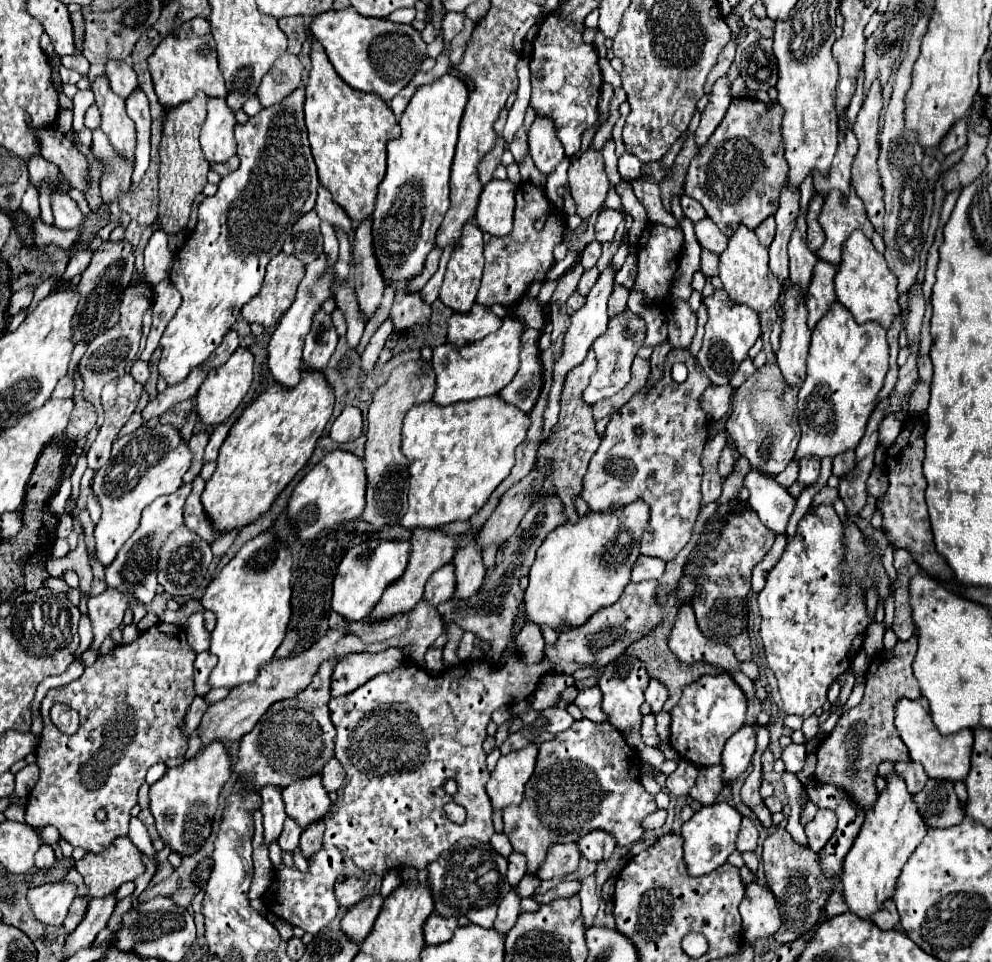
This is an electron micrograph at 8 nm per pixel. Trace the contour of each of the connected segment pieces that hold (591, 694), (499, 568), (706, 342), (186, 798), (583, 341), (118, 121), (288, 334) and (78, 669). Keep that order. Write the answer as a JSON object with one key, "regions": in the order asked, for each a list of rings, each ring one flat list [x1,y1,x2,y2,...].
{"regions":[[[597,685,581,691,575,699,575,705,581,709,583,717,589,719,589,721,593,721,593,723,607,721,607,715,601,709,601,689]],[[545,495,543,499,539,499,525,513,517,531,497,551,497,561,491,569,487,569,487,575,485,575,485,581,483,581,481,589,475,595,471,595,469,599,455,599,455,595,453,595,437,607,443,623,445,625,455,623,465,631,469,629,479,639,489,641,491,643,489,659,499,659,503,649,507,647,507,643,511,639,513,619,519,611,519,605,523,603,523,589,519,587,519,579,529,575,529,569,535,561,535,553,537,553,539,545,545,541,549,531,553,531,557,525,563,525,567,521,565,517,567,517,565,515,565,505,563,505,559,495]],[[715,289,711,297,703,299,703,305,707,307,709,319,705,323,705,337,703,337,701,351,697,353,697,361,715,385,727,385,731,375,737,371,739,363,747,357,747,351,761,335,759,313,755,313,747,305,735,303,723,289]],[[213,741,203,747,193,759,183,761,177,767,169,767,167,773,151,785,149,809,153,811,157,831,161,839,177,853,195,853,211,833,213,815,217,811,217,799,231,777,231,757,223,743]],[[609,267,607,271,601,273,599,281,595,283,595,287,589,291,587,295,587,301,581,309,577,309,573,315,571,315,571,321,569,321,569,329,565,331,565,337,563,337,563,349,561,353,557,355,555,359,555,365,553,365,553,385,549,389,549,395,547,395,547,405,545,405,545,413,543,413,543,441,549,437,553,425,557,423,557,417,559,417,559,397,561,397,561,389,563,389,563,381,565,381,565,375,575,369,577,365,581,365,585,361,585,355,587,351,591,349,593,341,605,333,607,329,607,323,609,323,609,315,607,315,607,299,609,299,609,293,615,285,615,271]],[[107,75,97,77,91,83,91,91,95,93,95,103,101,111,101,129,109,135,113,147,125,159,133,159,135,155,135,123,125,113,125,101,117,97,109,89]],[[321,255,317,261,313,261,311,265,307,265,307,275,299,285,299,293,295,303,291,305,291,309,283,315,283,319,279,321,277,329,271,335,269,341,269,355,267,355,267,365,269,371,275,379,275,383,291,389,301,381,301,341,305,341,305,333,309,333,309,325,313,319,313,313,317,309,321,309,323,301,327,297,331,297,331,285,333,285,333,271,329,271,327,275,321,275,325,269,325,255]],[[75,659,75,661,73,661,73,663,71,663,71,665,69,665,61,675,53,675,53,677,43,679,43,681,39,683,39,687,37,687,37,695,35,695,35,701,33,701,33,711,37,711,39,703,43,701,45,693,47,693,49,689,59,687,59,685,67,685,67,683,71,683,71,681,79,679,79,677,83,675,83,671,85,671,83,661,81,661,81,659]]]}

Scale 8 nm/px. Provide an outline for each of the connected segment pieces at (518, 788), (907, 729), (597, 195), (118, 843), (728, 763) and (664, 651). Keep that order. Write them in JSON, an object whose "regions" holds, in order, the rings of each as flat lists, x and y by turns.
{"regions":[[[525,745,519,751,499,757,489,783,485,785,491,805,495,809,505,809,507,805,519,805,523,799,523,787,533,775,537,745]],[[905,697,899,699,895,703,895,725,897,725,897,731,903,739,903,743,909,749,909,757,913,761,919,761,931,779,963,781,967,777,973,733,969,729,961,729,953,735,941,735,931,721,931,713,929,713,929,705,927,705,925,697,919,697,915,701,905,699]],[[589,147,571,161,569,187,577,205,577,215,581,219,589,219,589,215,605,203,609,191,601,151]],[[117,837,103,853,89,851,75,869,85,879,89,897,103,897,145,873,145,863,129,837]],[[745,723,739,731,735,731,723,749,723,779,735,781,749,765,755,753,755,737,757,731,751,723]],[[665,615,665,617,661,619,661,623,659,623,653,631,649,631,643,639,635,641,635,643,627,649,629,655,641,657,641,661,645,661,645,665,647,665,647,669,649,669,649,675,651,675,653,679,659,679,661,683,665,683,665,687,669,689,669,699,667,699,665,705,663,705,665,711,671,711,673,705,677,705,677,701,679,701,679,697,681,697,681,689,683,689,685,685,693,683,693,681,695,681,697,677,701,677,701,675,717,675,717,673,721,673,721,669,717,669,717,667,713,667,713,665,707,665,707,663,695,663,695,665,685,665,685,663,681,663,681,661,669,651,669,647,667,647,669,629,671,629,671,617]]]}

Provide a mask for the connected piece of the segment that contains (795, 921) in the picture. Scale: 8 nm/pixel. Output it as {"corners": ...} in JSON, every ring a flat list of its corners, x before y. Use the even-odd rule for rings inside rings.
{"corners":[[775,827,775,831,765,839,763,863,765,863,767,885,775,895,783,919,773,939,783,945,795,941,797,937,801,937,801,933,807,933,809,927,817,925,819,913,827,903,829,895,833,893,833,889,837,887,837,881,827,879,825,873,821,873,821,863,817,861,817,853,813,853,807,847,799,847,783,827]]}

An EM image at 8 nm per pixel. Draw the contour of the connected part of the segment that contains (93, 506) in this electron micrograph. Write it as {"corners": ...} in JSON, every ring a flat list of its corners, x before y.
{"corners":[[93,480,91,481,90,492,88,496,87,510,94,525,96,525,101,517,101,507,92,490]]}

